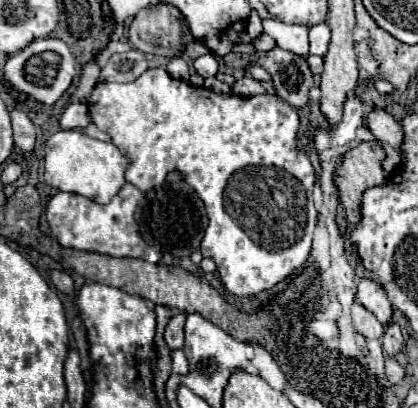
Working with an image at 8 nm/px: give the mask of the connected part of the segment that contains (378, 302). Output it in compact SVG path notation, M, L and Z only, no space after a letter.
M363 277L357 285L357 299L359 303L371 311L383 325L387 325L391 321L391 303L383 291L383 287L379 283L375 283L373 279L369 277Z

